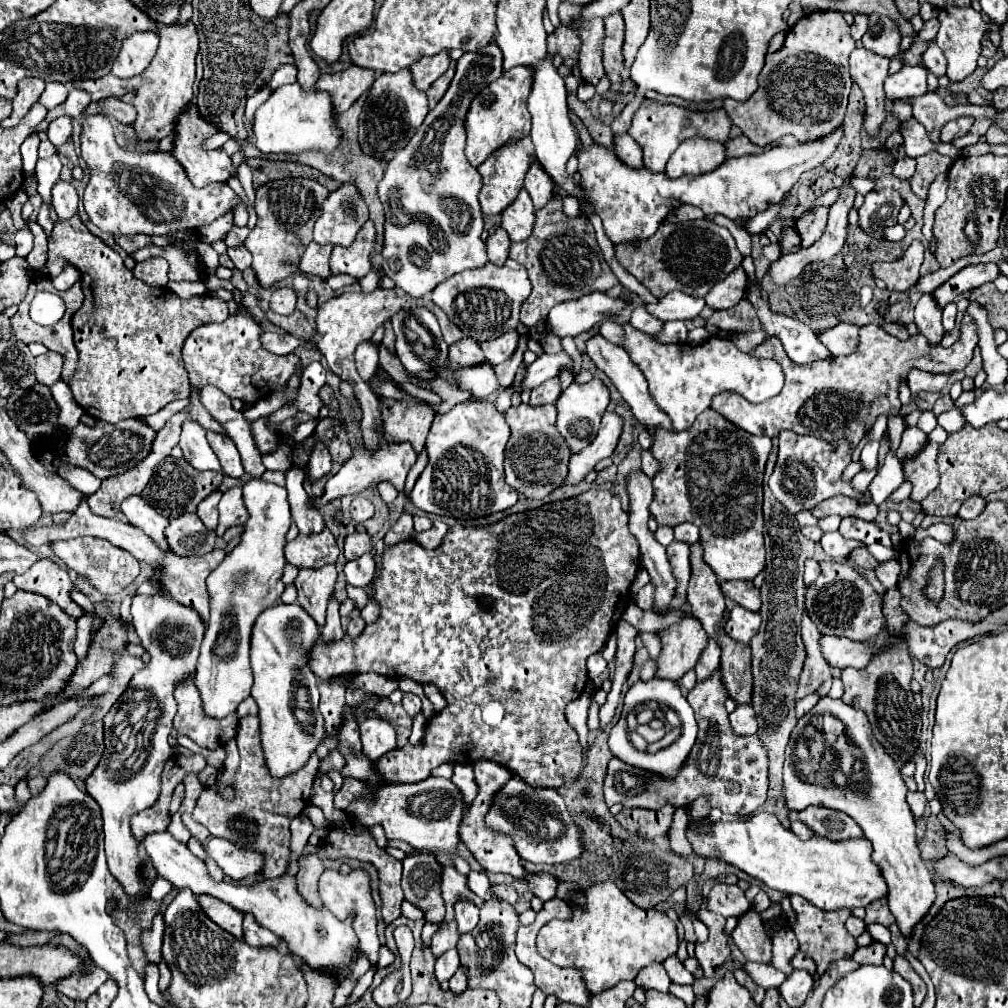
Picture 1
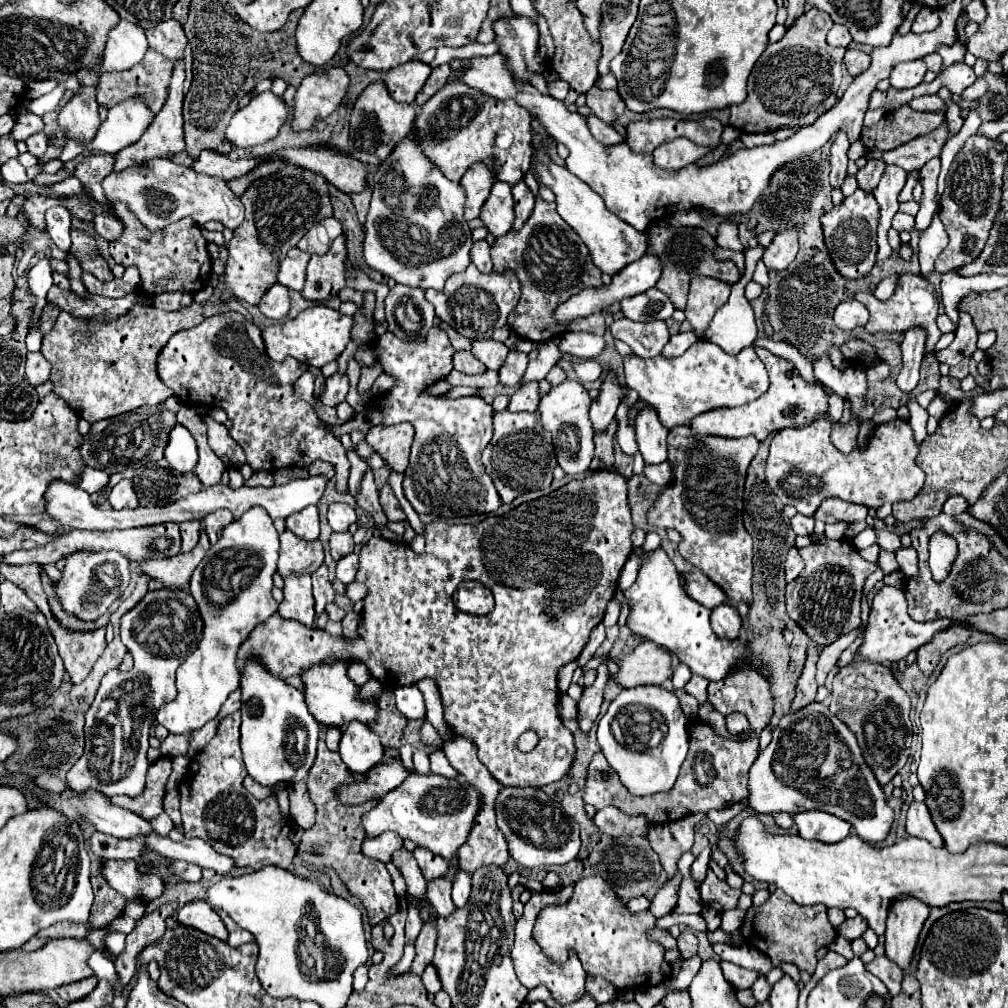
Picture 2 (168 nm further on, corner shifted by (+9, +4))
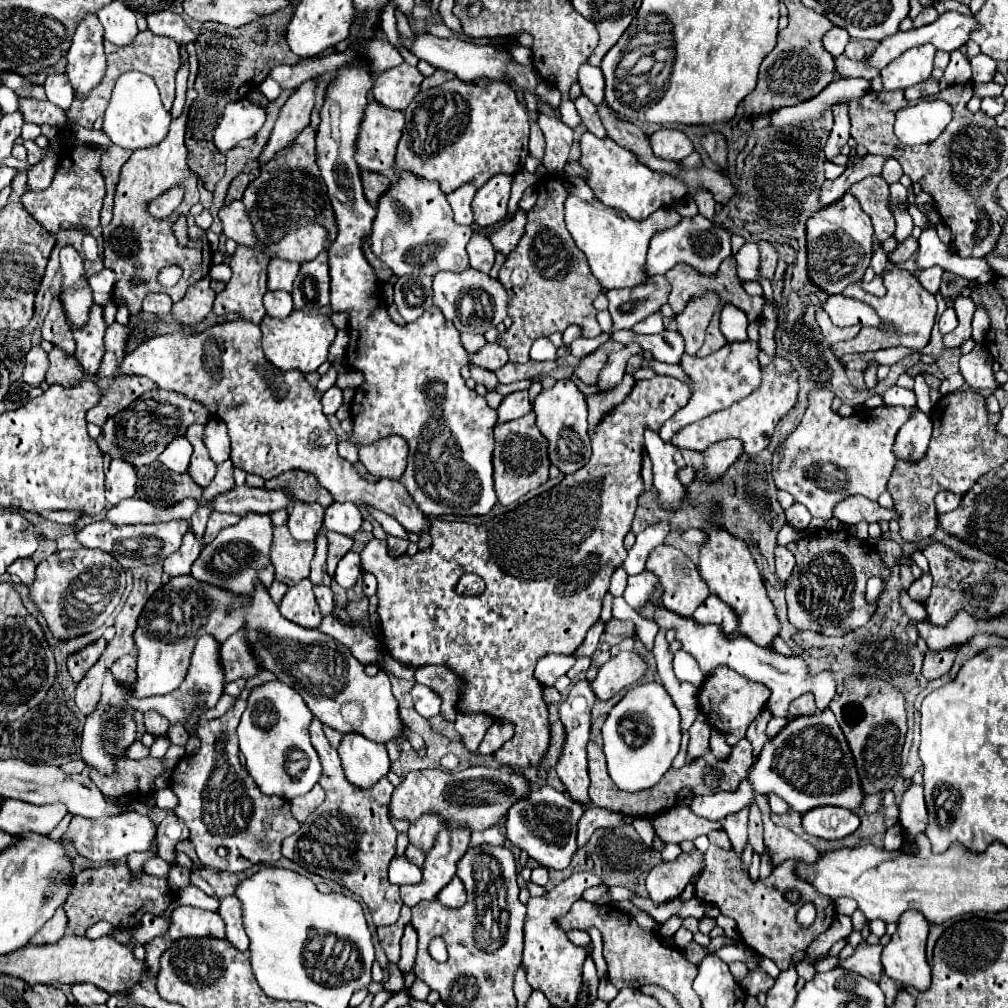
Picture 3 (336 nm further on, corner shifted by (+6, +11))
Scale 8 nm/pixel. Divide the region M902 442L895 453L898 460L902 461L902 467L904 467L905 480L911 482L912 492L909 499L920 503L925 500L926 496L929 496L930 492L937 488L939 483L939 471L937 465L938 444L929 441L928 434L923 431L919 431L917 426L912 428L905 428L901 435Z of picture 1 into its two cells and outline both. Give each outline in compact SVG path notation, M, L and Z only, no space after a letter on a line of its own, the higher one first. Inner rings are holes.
M917 426L905 428L901 437L902 442L895 454L898 457L898 460L902 461L902 463L916 457L929 441L928 434L926 434L926 432L919 431Z
M928 441L916 457L902 463L905 480L911 482L913 487L909 497L911 501L920 503L937 488L939 483L938 449L938 444Z

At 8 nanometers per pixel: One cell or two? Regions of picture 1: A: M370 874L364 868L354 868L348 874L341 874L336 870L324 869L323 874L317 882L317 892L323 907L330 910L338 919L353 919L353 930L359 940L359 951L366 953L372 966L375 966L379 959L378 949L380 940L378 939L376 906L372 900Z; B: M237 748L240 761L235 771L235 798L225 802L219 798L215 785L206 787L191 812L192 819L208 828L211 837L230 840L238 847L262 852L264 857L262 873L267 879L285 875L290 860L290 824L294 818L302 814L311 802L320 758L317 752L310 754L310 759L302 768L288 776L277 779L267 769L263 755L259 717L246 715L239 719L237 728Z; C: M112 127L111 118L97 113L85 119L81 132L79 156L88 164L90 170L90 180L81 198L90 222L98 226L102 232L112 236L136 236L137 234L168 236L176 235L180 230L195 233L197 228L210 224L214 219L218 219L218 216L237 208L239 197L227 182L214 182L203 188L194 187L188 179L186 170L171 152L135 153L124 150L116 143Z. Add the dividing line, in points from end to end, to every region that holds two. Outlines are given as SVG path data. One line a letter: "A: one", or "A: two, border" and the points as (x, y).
A: one
B: one
C: one

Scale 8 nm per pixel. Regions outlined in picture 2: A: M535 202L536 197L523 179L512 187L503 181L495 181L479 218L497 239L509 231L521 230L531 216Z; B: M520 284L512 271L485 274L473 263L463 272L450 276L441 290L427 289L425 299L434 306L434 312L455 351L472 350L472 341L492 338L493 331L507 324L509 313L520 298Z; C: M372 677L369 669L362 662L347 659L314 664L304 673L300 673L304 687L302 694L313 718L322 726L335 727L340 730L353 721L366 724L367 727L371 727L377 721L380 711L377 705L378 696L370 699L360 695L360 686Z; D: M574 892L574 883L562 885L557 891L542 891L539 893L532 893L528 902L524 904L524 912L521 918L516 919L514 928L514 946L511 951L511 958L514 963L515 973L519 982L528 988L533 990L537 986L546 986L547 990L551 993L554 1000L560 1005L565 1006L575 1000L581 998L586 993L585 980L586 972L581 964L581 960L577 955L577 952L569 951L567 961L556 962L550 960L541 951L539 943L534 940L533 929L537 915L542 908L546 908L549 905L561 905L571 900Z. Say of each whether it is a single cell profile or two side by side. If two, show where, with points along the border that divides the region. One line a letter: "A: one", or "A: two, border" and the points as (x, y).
A: two, border (512, 187), (511, 194), (514, 211), (512, 230)
B: two, border (439, 322), (442, 320), (471, 341)
C: two, border (350, 661), (346, 667), (346, 675), (359, 688)
D: one

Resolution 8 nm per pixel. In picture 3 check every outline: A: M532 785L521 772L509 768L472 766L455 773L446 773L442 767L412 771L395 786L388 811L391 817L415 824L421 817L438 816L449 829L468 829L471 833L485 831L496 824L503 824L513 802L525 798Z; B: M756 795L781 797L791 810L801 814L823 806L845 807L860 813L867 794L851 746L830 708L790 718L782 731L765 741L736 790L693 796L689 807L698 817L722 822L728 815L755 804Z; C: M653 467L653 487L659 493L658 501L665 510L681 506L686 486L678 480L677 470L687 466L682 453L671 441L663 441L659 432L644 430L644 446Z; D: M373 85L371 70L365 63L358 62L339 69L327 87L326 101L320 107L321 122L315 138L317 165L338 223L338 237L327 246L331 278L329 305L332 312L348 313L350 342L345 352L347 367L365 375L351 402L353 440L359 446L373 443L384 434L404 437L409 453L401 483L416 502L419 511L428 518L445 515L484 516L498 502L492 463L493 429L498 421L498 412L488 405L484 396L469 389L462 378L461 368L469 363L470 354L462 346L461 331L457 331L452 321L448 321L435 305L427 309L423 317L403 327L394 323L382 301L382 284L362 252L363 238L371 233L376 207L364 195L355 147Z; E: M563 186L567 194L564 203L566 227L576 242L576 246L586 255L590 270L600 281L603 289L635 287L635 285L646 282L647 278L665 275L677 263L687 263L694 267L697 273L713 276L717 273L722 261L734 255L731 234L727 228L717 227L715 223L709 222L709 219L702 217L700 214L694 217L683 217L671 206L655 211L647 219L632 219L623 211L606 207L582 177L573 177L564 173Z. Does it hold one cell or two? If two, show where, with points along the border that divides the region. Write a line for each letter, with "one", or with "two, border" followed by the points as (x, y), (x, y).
A: one
B: one
C: one
D: one
E: two, border (683, 217), (680, 222), (661, 230), (649, 241), (643, 265), (643, 272), (647, 277)

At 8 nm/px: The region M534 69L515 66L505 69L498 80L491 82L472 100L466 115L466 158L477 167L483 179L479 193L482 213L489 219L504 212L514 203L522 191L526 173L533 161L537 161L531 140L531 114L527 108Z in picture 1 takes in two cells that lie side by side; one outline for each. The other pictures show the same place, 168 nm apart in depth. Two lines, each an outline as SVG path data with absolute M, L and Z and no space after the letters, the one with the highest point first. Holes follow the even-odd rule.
M515 66L505 69L498 80L491 82L472 100L466 115L466 158L472 166L480 166L493 155L494 151L515 138L531 133L531 114L527 108L527 97L530 97L531 83L534 81L534 69Z
M525 135L520 138L513 139L505 147L494 151L484 163L477 166L483 179L483 186L479 193L480 207L482 213L489 219L492 215L498 215L504 212L510 204L514 203L518 194L522 191L526 173L533 161L537 161L535 155L535 147L531 140L531 135Z

